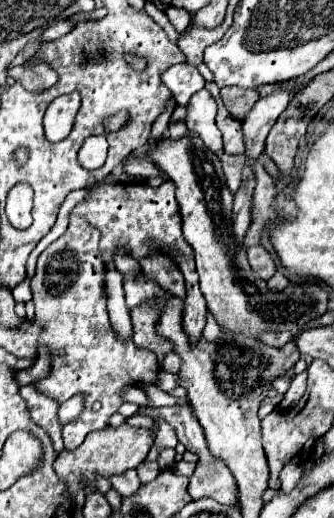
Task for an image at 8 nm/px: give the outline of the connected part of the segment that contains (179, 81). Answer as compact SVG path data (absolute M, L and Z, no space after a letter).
M183 62L183 64L175 64L171 68L167 68L163 74L161 74L161 80L163 84L171 90L173 98L177 100L179 106L185 106L189 102L189 98L201 90L205 86L205 80L203 76L197 72L195 66Z

